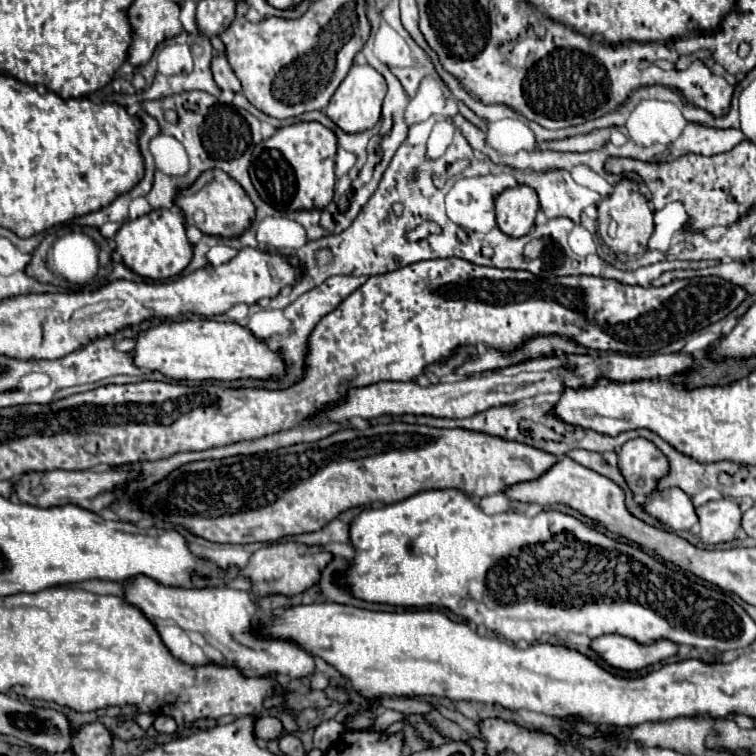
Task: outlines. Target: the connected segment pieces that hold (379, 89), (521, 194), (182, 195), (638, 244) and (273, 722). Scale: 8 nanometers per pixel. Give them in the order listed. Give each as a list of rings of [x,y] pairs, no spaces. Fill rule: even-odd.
[[[352,65],[346,79],[340,83],[336,93],[332,95],[326,115],[344,131],[344,133],[360,133],[366,129],[372,129],[380,119],[382,101],[386,95],[386,83],[384,77],[368,65]]]
[[[526,185],[506,189],[496,197],[496,225],[510,237],[524,237],[534,227],[538,195]]]
[[[204,171],[190,187],[178,191],[174,203],[182,209],[184,219],[188,225],[198,227],[206,235],[220,235],[220,237],[240,237],[254,219],[254,207],[244,189],[234,181],[228,179],[224,171]]]
[[[622,179],[616,187],[614,187],[614,193],[608,197],[608,199],[602,199],[598,203],[598,231],[600,231],[600,237],[602,241],[610,247],[612,253],[624,253],[624,255],[638,255],[638,253],[644,253],[646,247],[648,247],[648,239],[650,235],[654,233],[654,223],[652,223],[652,211],[648,209],[648,201],[644,195],[640,195],[636,191],[636,183],[628,181],[628,179]],[[610,221],[616,221],[618,223],[618,233],[616,237],[612,239],[608,235],[608,223]]]
[[[264,715],[256,721],[256,729],[254,733],[264,739],[264,741],[272,741],[276,739],[280,733],[282,733],[282,721],[278,717],[270,717],[270,715]]]

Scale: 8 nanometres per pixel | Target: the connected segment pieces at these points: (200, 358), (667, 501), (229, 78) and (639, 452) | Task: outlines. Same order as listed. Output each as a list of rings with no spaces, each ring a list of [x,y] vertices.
[[[182,321],[162,323],[136,337],[134,363],[148,371],[160,371],[174,381],[236,381],[236,379],[276,379],[280,381],[286,373],[286,363],[280,353],[272,351],[264,339],[254,337],[248,327],[234,321]]]
[[[676,487],[654,491],[652,497],[642,503],[642,509],[674,531],[692,529],[696,525],[696,513],[690,497],[684,495],[684,491],[676,491]]]
[[[216,55],[212,59],[212,73],[214,73],[214,81],[218,83],[220,89],[228,89],[228,91],[234,91],[234,93],[240,93],[242,91],[242,85],[238,81],[238,77],[234,75],[228,59],[224,55]]]
[[[630,439],[618,453],[618,467],[634,495],[648,495],[668,473],[668,459],[648,439]]]

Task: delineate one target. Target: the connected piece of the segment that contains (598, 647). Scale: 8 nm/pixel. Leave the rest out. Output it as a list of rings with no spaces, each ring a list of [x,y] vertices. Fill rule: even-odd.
[[[622,635],[596,637],[590,647],[614,669],[640,671],[648,665],[660,663],[678,653],[678,645],[672,641],[656,641],[654,645],[640,645],[634,639]]]

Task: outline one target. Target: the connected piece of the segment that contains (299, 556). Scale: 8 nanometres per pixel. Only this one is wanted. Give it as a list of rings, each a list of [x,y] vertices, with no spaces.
[[[286,541],[286,543],[274,543],[274,545],[264,545],[260,547],[250,561],[240,569],[240,575],[248,577],[252,583],[252,595],[298,595],[310,589],[312,585],[318,583],[320,571],[328,565],[332,559],[330,553],[322,551],[320,547],[308,547],[302,543]]]

